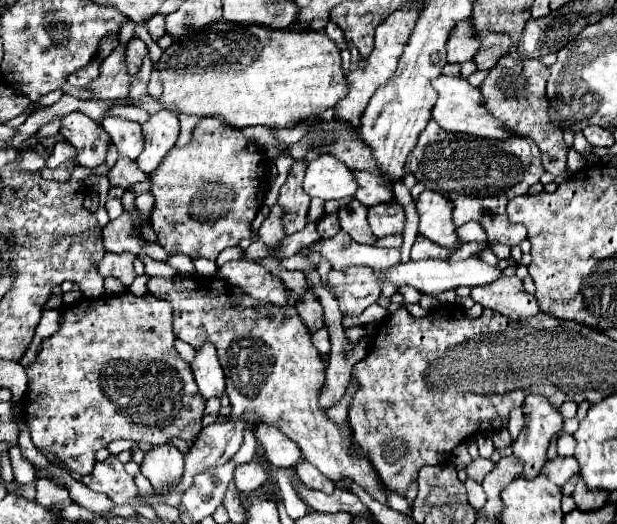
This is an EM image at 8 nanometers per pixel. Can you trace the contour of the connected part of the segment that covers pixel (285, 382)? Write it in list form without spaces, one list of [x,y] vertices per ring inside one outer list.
[[[174,275],[170,279],[164,277],[150,277],[148,279],[148,293],[170,301],[172,309],[174,309],[174,333],[177,339],[182,339],[186,343],[190,343],[194,349],[202,347],[206,341],[214,343],[218,349],[218,359],[222,363],[224,375],[226,375],[226,391],[230,395],[230,403],[232,403],[232,421],[224,423],[224,425],[208,425],[204,427],[204,431],[200,433],[200,437],[194,441],[194,445],[190,447],[190,451],[186,453],[186,463],[184,463],[184,475],[180,479],[180,485],[176,485],[176,489],[170,489],[166,495],[162,495],[162,503],[170,505],[170,507],[178,507],[180,505],[180,497],[182,493],[192,485],[192,479],[196,473],[204,473],[212,467],[224,465],[226,461],[230,461],[234,457],[234,453],[240,449],[242,445],[242,435],[244,435],[244,425],[246,421],[256,421],[256,423],[274,423],[278,425],[288,439],[292,439],[300,451],[302,457],[312,463],[316,469],[320,469],[330,481],[340,483],[344,479],[360,485],[372,499],[388,505],[388,495],[386,495],[386,487],[380,481],[380,475],[376,473],[376,469],[370,465],[368,457],[362,453],[362,449],[358,445],[352,443],[352,427],[350,423],[334,423],[330,421],[330,417],[326,415],[326,409],[320,407],[318,399],[320,399],[320,391],[326,385],[326,365],[324,359],[320,357],[318,349],[312,345],[310,341],[310,331],[306,329],[306,325],[302,323],[302,319],[296,313],[296,307],[286,307],[280,309],[276,313],[268,313],[264,309],[260,309],[260,321],[258,315],[254,313],[254,309],[258,307],[256,301],[250,301],[246,295],[242,297],[232,297],[224,291],[224,283],[216,277],[200,277],[200,275]]]

